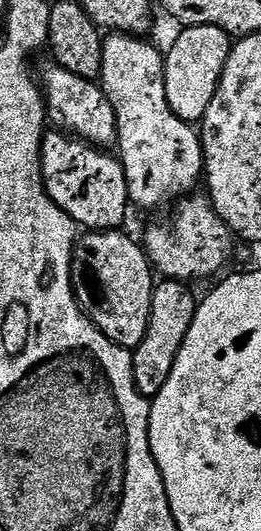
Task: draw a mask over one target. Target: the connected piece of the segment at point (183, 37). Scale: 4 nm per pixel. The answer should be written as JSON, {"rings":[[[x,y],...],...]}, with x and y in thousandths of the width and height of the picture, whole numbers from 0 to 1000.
{"rings":[[[728,49],[693,53],[659,85],[659,94],[628,107],[628,164],[651,209],[682,224],[724,232],[782,226],[789,202],[820,186],[820,171],[843,154],[858,121],[893,79],[858,56],[828,49]]]}

